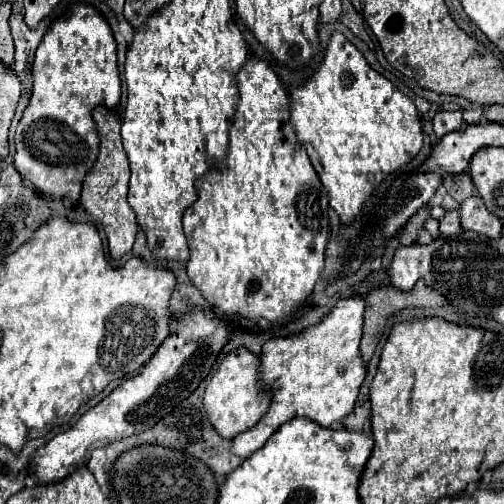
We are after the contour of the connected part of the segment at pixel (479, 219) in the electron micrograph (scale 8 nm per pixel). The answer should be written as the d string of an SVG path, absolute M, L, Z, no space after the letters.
M479 195L475 197L469 197L461 203L461 227L465 231L475 231L479 235L487 235L491 239L499 237L501 235L501 229L503 229L503 223L491 215L483 203L483 199Z

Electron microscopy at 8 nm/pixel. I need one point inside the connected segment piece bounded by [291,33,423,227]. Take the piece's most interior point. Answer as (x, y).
(358, 129)

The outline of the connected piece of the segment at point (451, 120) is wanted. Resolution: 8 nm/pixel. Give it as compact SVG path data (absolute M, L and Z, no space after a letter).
M439 111L433 117L433 131L441 139L445 133L451 133L455 129L461 129L463 125L463 113L459 111Z

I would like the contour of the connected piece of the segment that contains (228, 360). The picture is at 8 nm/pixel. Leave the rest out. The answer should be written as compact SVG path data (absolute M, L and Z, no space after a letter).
M237 347L225 355L225 359L221 361L215 375L205 387L205 397L203 397L205 413L209 417L211 427L219 435L223 435L223 439L233 439L235 435L247 431L267 411L269 397L261 393L257 387L257 365L259 365L257 355L253 355L245 347Z

